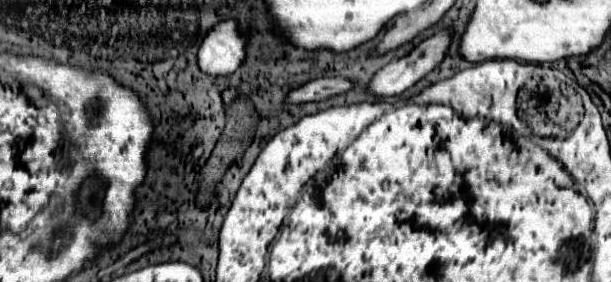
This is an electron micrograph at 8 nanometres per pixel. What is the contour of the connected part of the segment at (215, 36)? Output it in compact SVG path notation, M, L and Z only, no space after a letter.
M222 22L204 38L198 52L198 66L212 76L228 76L242 66L246 56L246 38L238 32L238 24Z

